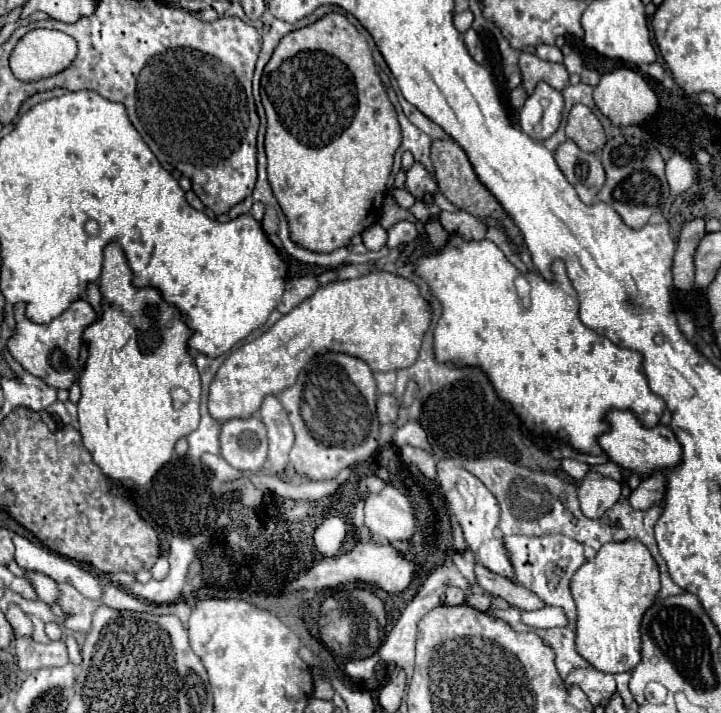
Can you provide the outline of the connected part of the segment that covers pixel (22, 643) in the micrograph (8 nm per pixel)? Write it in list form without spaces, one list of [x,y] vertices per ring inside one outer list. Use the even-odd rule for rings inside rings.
[[[22,636],[22,638],[16,638],[16,660],[22,672],[30,672],[38,668],[68,664],[68,652],[62,640],[38,644],[32,638]]]

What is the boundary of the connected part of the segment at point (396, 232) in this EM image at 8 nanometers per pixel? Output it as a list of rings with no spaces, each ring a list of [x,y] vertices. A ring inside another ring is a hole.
[[[398,222],[396,226],[392,226],[388,230],[388,248],[394,250],[398,248],[402,242],[412,242],[414,238],[418,236],[418,230],[416,230],[416,224],[412,222]]]

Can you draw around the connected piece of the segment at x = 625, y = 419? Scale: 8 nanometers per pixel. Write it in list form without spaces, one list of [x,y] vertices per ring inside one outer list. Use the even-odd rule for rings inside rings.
[[[612,410],[608,412],[608,422],[610,422],[610,432],[602,434],[598,438],[602,450],[610,456],[612,462],[622,466],[624,470],[638,474],[640,478],[648,478],[654,470],[666,470],[674,468],[682,460],[682,446],[676,440],[676,434],[668,426],[656,426],[654,430],[648,430],[636,420],[636,416],[628,410]]]

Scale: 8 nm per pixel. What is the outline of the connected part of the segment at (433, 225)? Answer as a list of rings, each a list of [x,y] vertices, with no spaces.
[[[428,222],[424,228],[426,228],[428,238],[430,238],[430,242],[432,242],[434,248],[442,248],[442,246],[446,244],[446,240],[448,240],[448,232],[440,226],[440,222]]]

